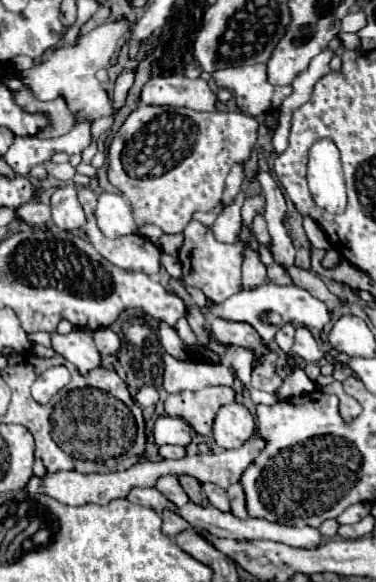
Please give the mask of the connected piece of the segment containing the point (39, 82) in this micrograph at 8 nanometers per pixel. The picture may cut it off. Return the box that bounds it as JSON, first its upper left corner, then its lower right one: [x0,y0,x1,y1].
[17,22,129,122]

